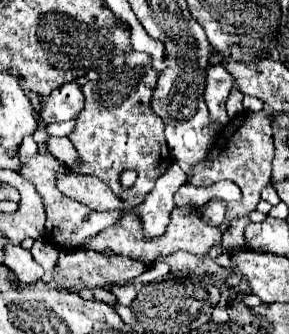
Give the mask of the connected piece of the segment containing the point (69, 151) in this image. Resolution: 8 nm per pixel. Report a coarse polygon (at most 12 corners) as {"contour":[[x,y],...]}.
{"contour":[[50,137],[48,151],[66,165],[76,165],[76,149],[68,137]]}

